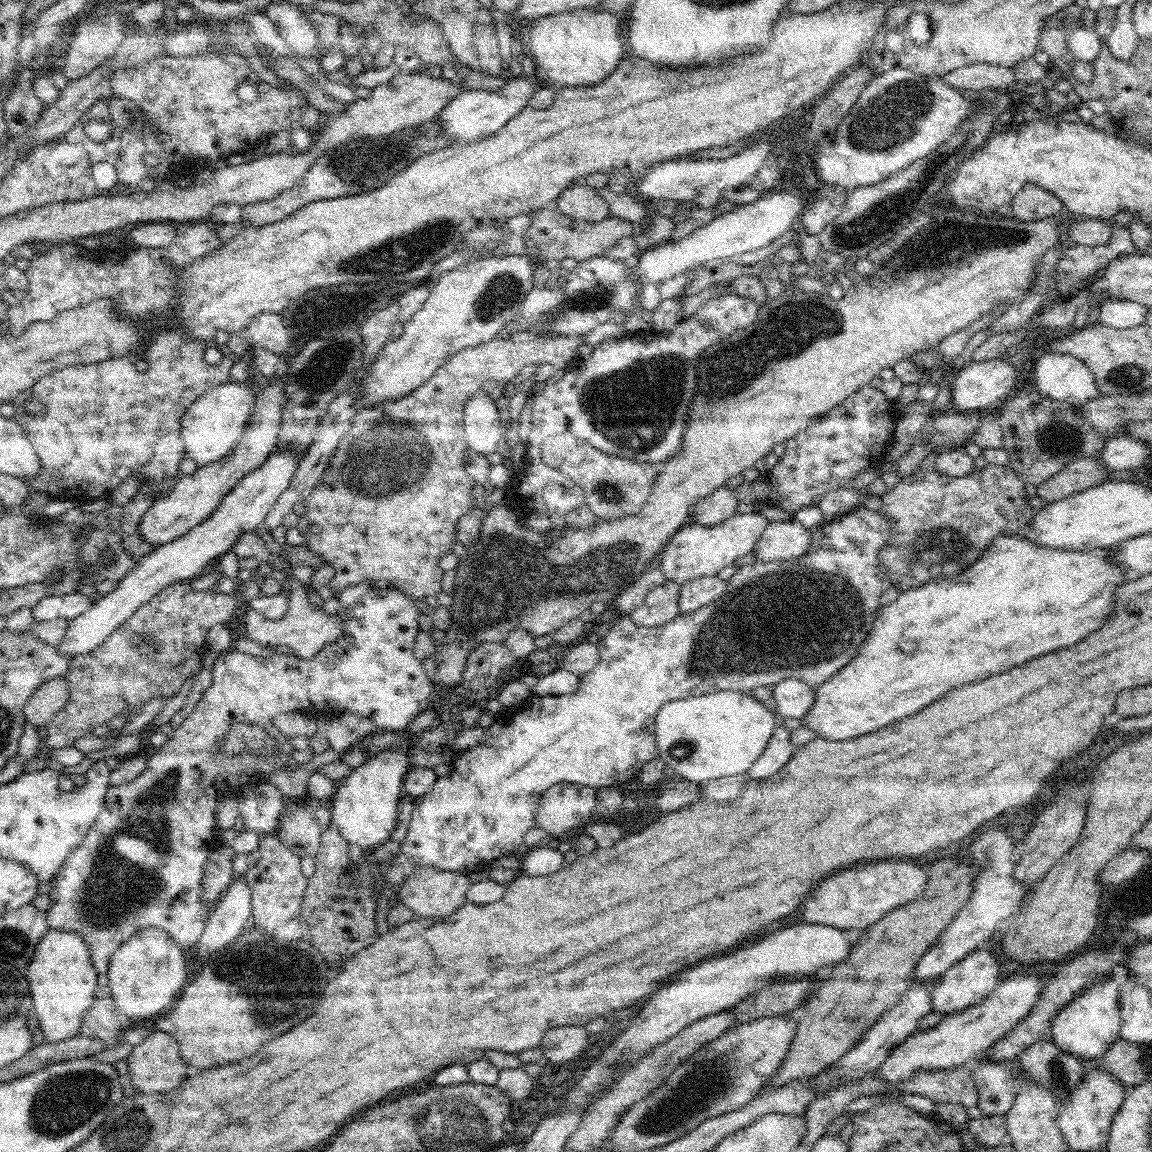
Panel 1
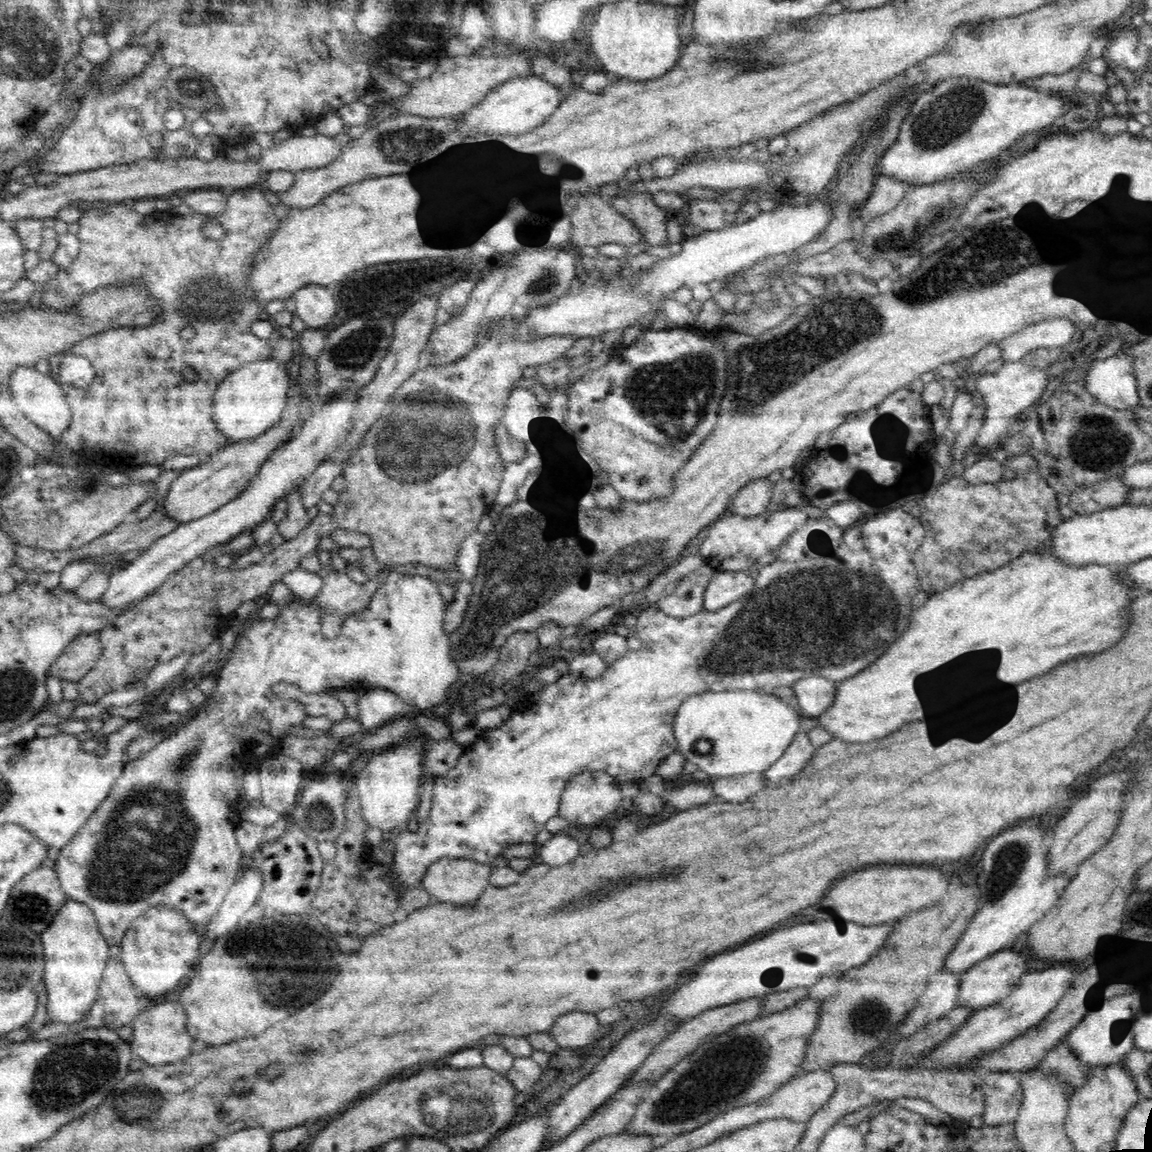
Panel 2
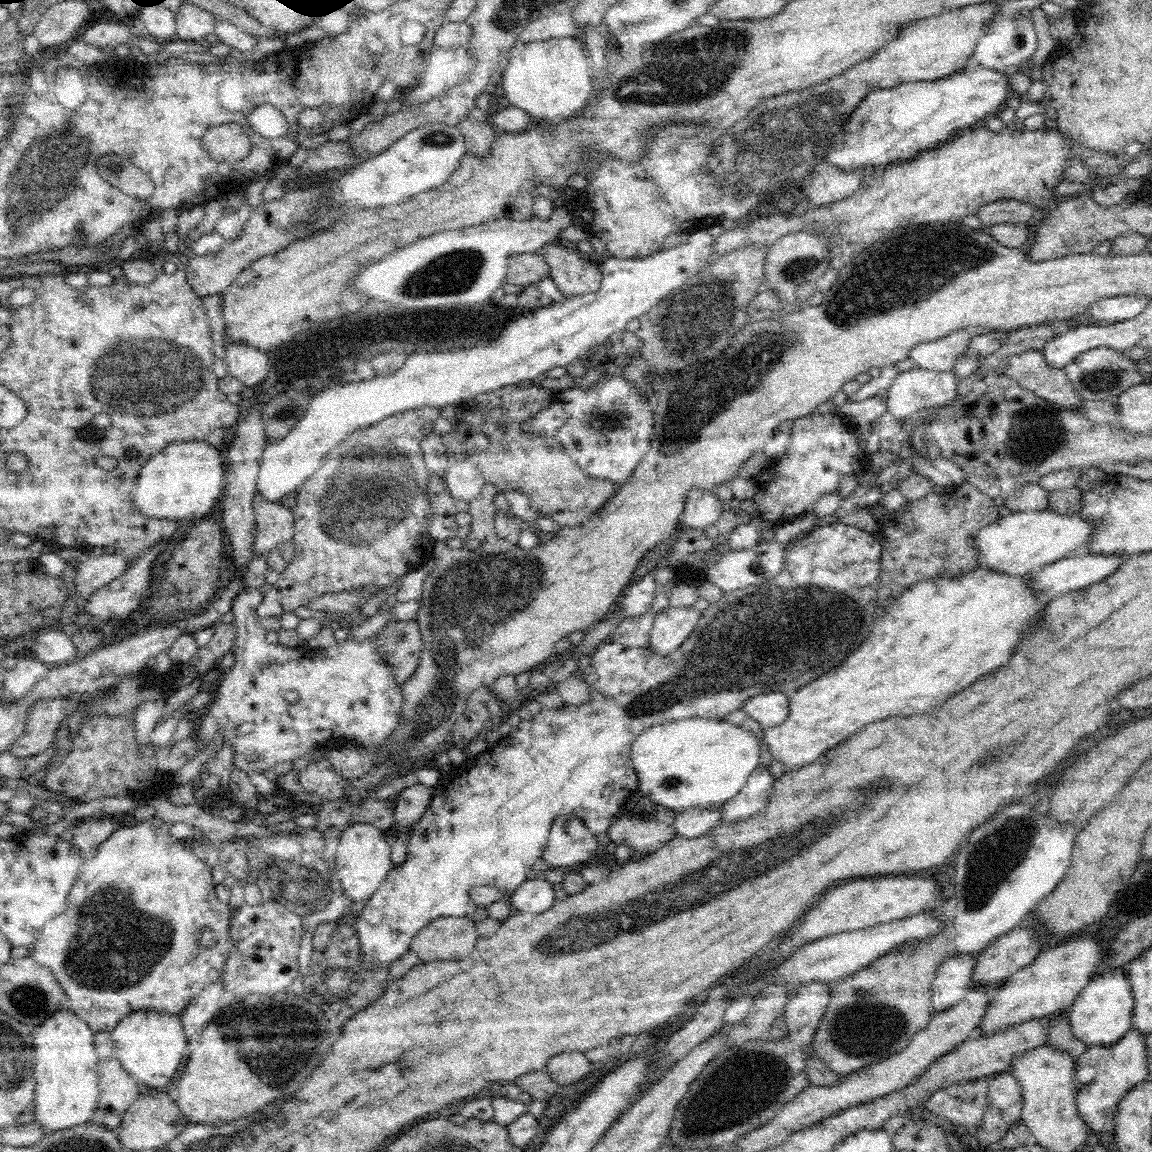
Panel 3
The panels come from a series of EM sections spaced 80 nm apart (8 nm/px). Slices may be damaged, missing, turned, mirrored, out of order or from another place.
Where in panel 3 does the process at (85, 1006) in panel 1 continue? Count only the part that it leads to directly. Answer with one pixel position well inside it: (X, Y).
(66, 1062)

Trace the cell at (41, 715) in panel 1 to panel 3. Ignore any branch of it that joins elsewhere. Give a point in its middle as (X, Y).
(44, 716)

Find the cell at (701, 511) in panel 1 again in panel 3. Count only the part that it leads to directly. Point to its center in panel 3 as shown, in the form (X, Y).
(704, 508)

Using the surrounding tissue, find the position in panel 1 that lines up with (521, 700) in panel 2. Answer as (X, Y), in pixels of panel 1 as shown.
(493, 716)

